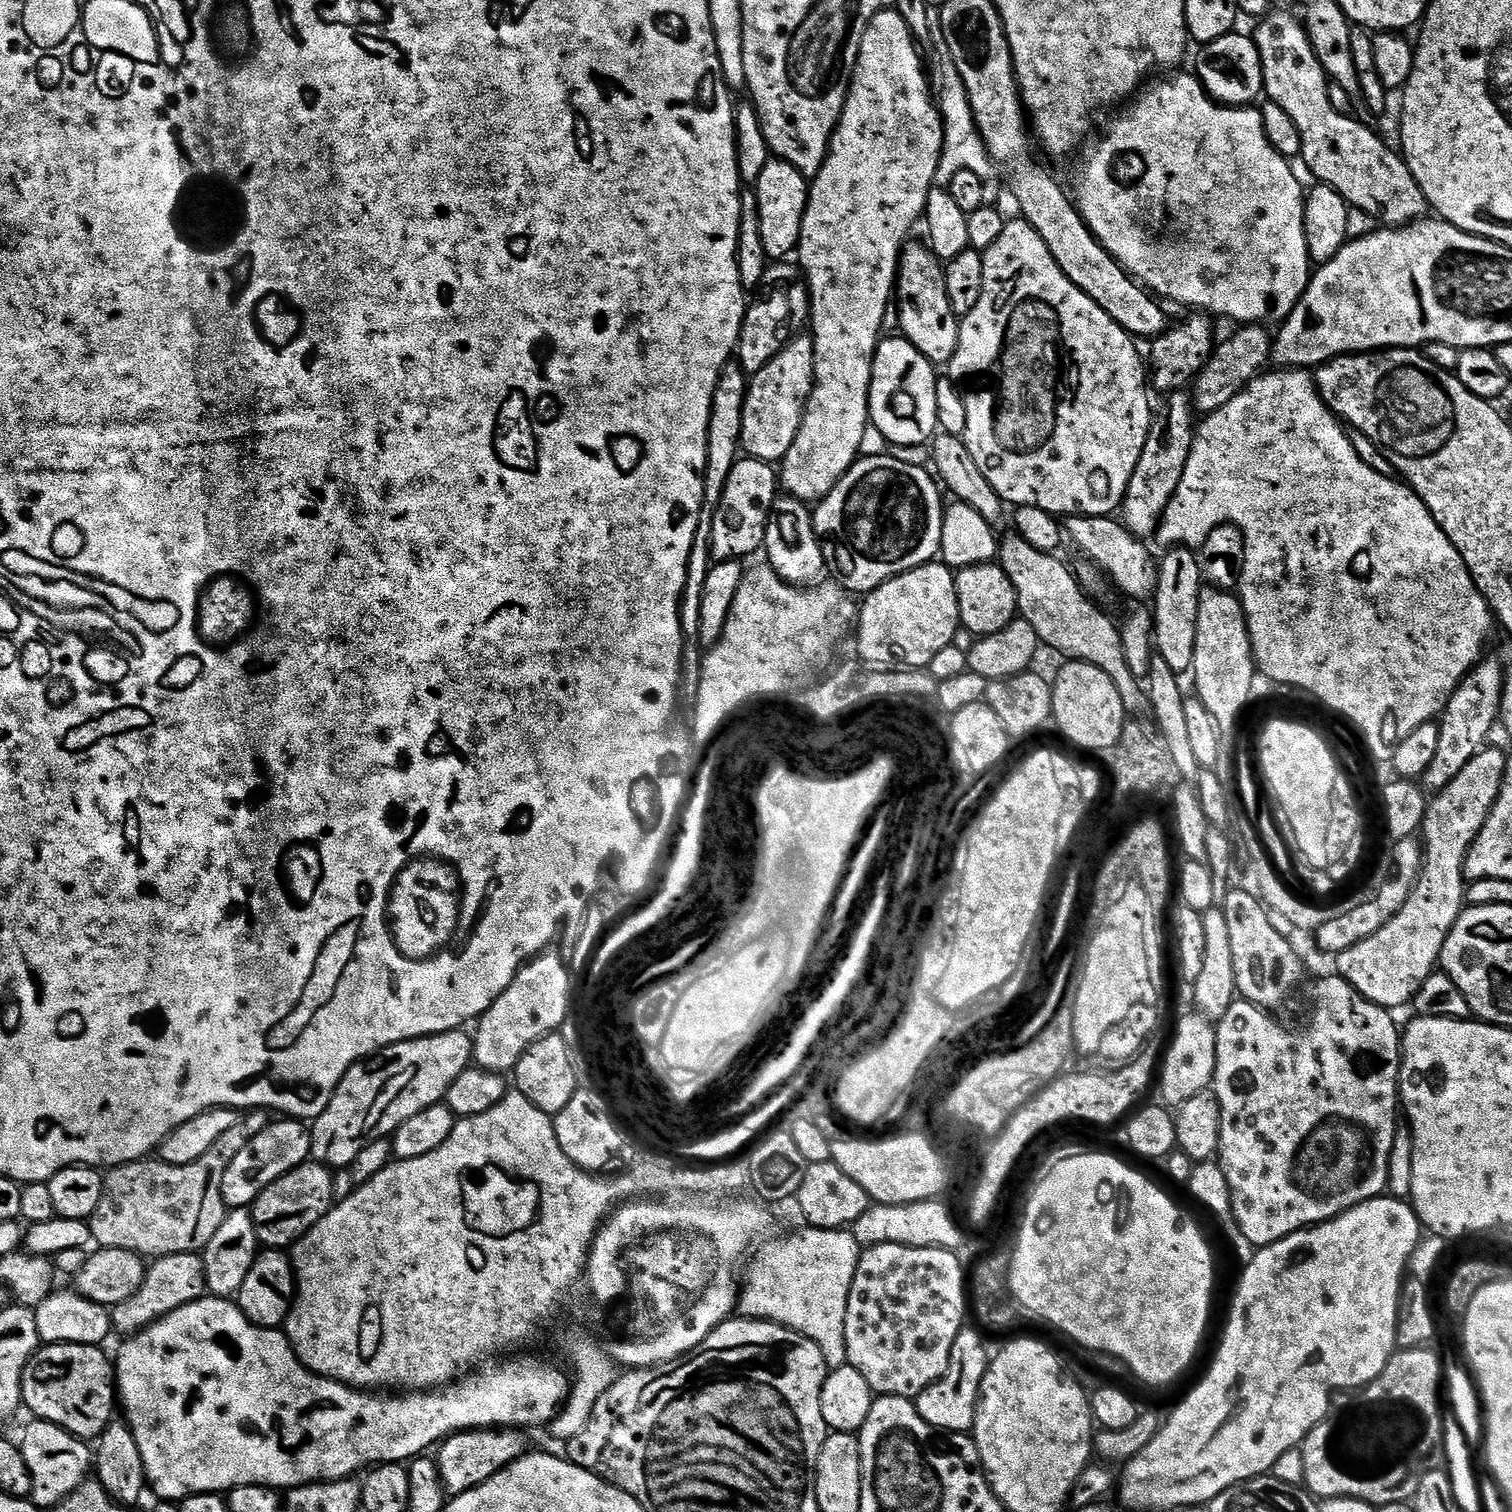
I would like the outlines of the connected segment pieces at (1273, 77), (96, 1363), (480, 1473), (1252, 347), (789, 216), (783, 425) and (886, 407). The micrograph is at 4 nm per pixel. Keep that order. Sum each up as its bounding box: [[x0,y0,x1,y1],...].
[[1254,11,1430,226],[23,1343,118,1442],[438,1428,529,1496],[1194,324,1274,414],[754,158,809,262],[740,335,816,461],[868,336,939,447]]

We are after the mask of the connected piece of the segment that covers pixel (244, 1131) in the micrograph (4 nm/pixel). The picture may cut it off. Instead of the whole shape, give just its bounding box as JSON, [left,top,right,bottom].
[90,1110,270,1258]

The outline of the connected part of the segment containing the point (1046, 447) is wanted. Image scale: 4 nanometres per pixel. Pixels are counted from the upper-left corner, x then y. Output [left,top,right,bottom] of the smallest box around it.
[946,219,1154,518]

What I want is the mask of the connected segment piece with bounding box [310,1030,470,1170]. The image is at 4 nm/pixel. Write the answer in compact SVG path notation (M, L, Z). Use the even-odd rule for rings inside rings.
M457 1030L439 1032L433 1036L419 1036L416 1040L403 1040L388 1048L381 1048L379 1052L354 1064L337 1086L326 1110L311 1121L312 1156L333 1170L347 1169L367 1144L373 1140L391 1137L396 1129L402 1126L402 1122L414 1118L414 1114L430 1106L441 1103L447 1097L450 1086L454 1086L456 1079L469 1067L469 1057L468 1060L464 1057L464 1034L463 1031Z

